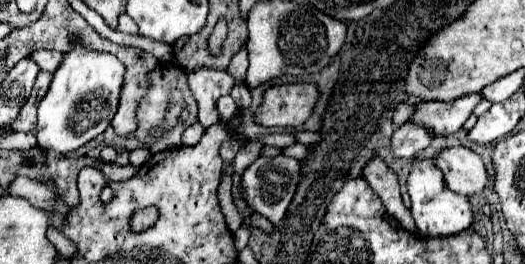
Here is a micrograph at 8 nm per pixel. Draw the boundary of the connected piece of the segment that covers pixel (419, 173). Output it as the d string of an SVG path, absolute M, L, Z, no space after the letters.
M423 159L415 161L411 173L409 173L409 195L411 195L411 213L417 223L419 233L427 237L447 237L461 233L471 227L473 223L473 211L469 205L469 199L465 195L457 195L451 189L447 189L443 181L443 173L435 169L433 159Z

